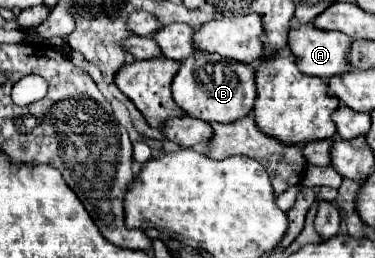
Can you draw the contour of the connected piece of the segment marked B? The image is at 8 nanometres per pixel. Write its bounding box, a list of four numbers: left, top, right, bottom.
[172,52,256,122]

